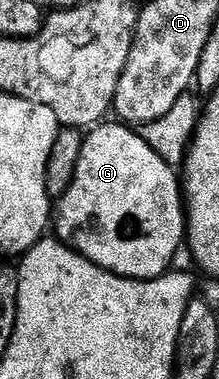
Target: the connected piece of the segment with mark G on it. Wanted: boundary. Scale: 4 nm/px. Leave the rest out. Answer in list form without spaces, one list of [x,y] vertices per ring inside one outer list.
[[[122,122],[100,123],[83,137],[81,158],[77,158],[77,170],[67,192],[58,197],[53,208],[53,232],[62,244],[68,244],[74,252],[80,252],[89,262],[101,266],[106,272],[124,276],[130,280],[152,280],[166,276],[175,255],[185,244],[187,213],[185,193],[176,169],[166,164],[139,136],[134,127]]]

